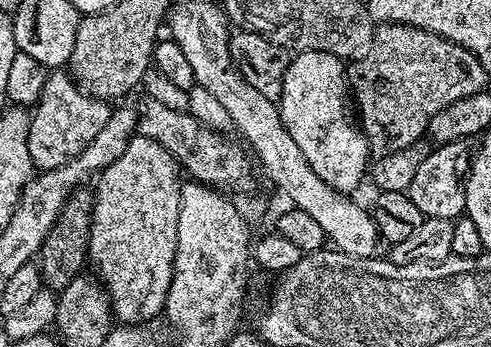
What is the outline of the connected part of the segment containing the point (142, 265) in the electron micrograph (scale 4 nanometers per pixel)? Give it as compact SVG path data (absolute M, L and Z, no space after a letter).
M136 133L131 138L129 145L125 145L125 153L121 153L121 157L117 157L117 161L113 161L113 165L109 165L98 176L97 184L99 188L94 188L95 208L93 209L93 221L91 222L91 236L89 237L89 256L90 266L93 268L94 274L107 291L108 297L111 299L111 309L114 318L123 325L147 325L164 314L167 306L167 294L169 293L169 285L173 281L173 261L177 253L177 217L181 213L181 168L175 158L171 156L157 140L151 140L147 136Z

